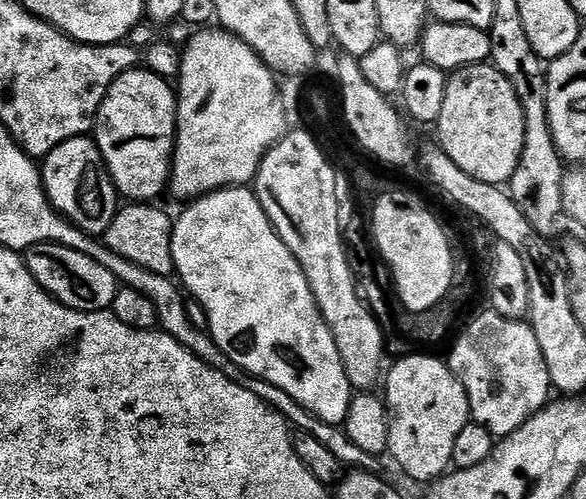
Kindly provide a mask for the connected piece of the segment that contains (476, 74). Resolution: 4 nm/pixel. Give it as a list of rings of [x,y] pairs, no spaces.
[[[489,62],[461,67],[447,78],[444,109],[440,109],[436,130],[438,146],[468,173],[468,177],[506,185],[512,173],[516,173],[524,149],[524,109],[508,77]]]

